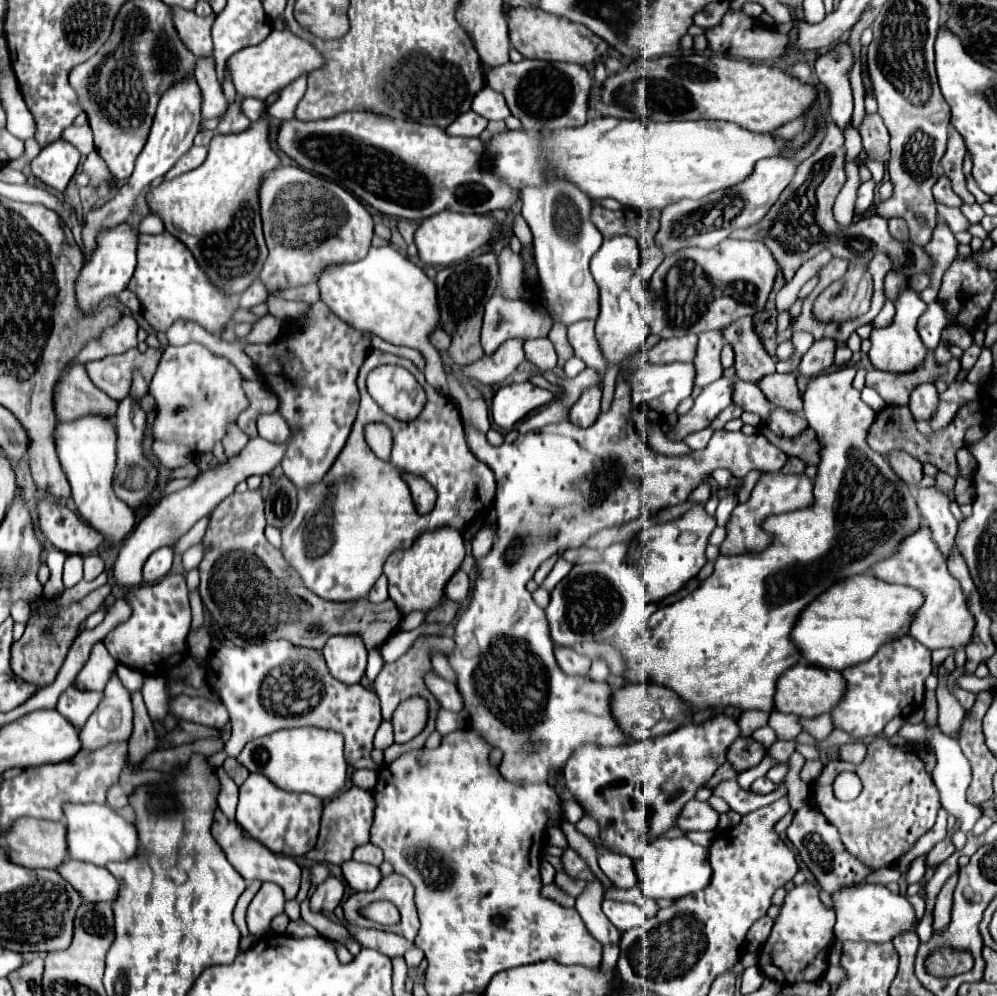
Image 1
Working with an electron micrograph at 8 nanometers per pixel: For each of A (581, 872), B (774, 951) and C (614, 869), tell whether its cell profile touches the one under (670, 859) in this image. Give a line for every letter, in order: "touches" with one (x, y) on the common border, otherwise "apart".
A: apart
B: apart
C: touches (635, 872)

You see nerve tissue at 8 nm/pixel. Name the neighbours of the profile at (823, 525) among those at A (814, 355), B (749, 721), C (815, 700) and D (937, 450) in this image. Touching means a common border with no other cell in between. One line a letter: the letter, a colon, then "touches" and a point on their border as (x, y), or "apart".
A: touches (820, 373)
B: touches (757, 709)
C: touches (779, 677)
D: touches (867, 440)

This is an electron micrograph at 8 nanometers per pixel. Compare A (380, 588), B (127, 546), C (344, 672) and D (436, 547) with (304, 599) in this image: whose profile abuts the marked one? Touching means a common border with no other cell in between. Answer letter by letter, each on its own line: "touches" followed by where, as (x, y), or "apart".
A: touches (376, 603)
B: touches (221, 501)
C: touches (347, 634)
D: touches (396, 605)

